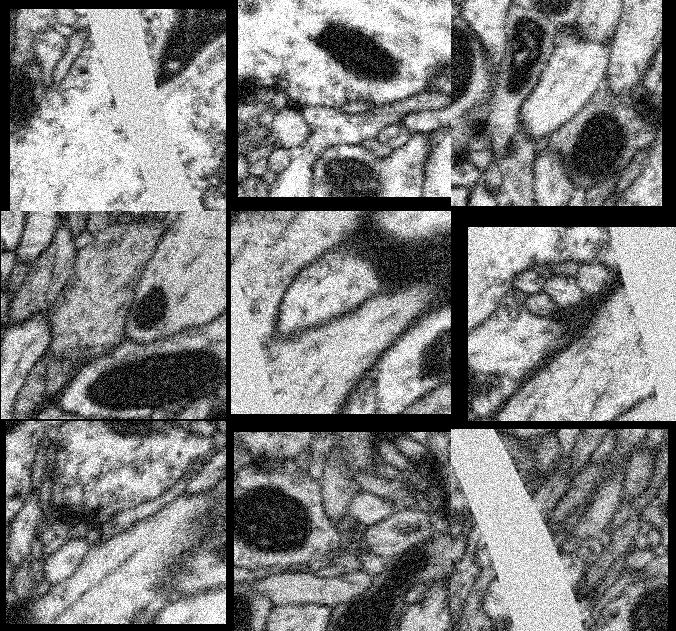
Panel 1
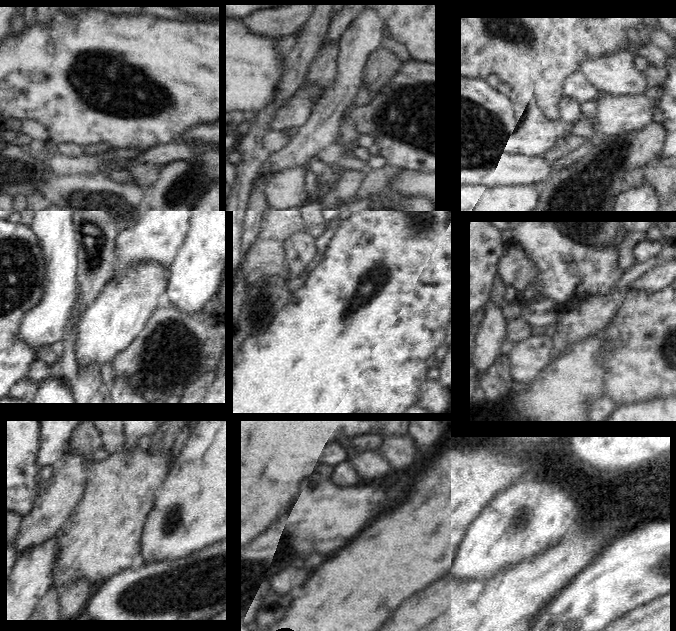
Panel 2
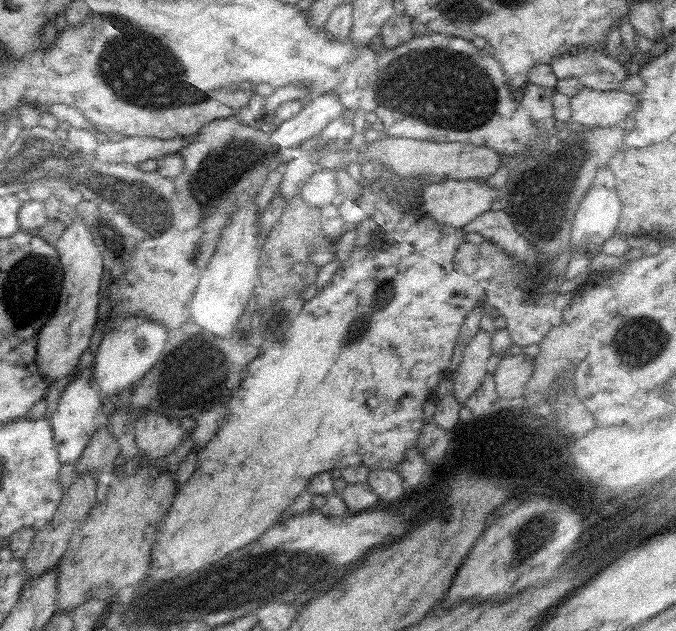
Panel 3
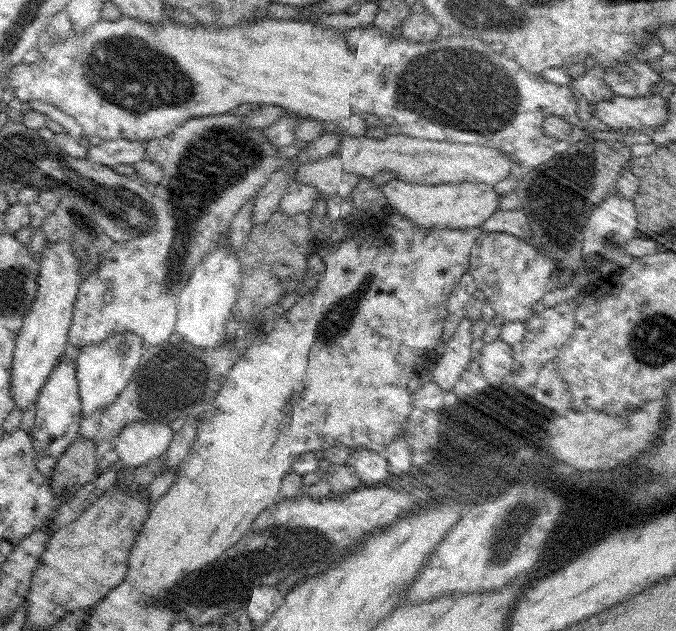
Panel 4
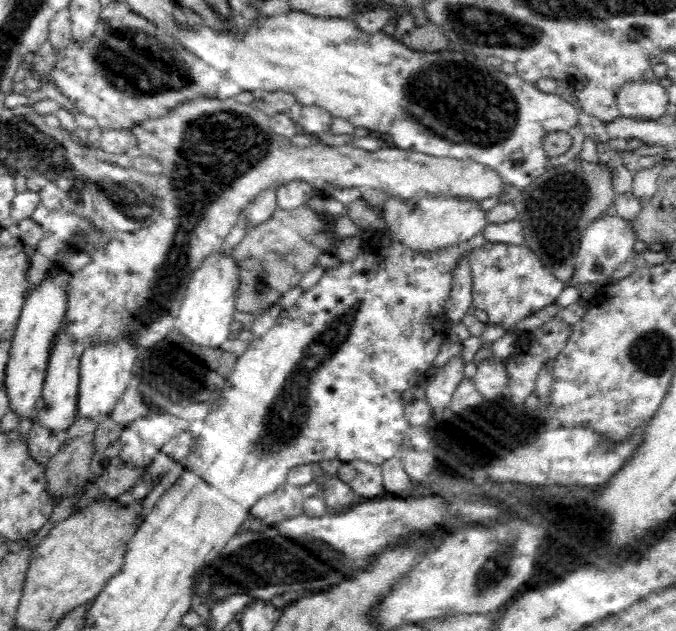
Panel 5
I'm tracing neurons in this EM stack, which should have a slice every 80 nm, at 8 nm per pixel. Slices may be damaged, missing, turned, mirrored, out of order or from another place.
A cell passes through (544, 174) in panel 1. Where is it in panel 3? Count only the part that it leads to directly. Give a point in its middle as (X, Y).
(155, 436)

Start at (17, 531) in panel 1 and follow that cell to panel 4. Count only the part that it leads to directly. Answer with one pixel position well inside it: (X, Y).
(448, 368)

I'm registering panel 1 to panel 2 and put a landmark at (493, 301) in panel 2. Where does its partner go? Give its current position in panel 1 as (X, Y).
(28, 507)

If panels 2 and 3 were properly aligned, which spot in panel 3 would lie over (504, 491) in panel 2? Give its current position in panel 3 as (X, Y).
(517, 502)

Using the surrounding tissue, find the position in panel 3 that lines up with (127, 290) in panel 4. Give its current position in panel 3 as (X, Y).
(144, 288)

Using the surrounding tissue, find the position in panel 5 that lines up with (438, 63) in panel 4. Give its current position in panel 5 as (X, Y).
(436, 75)

